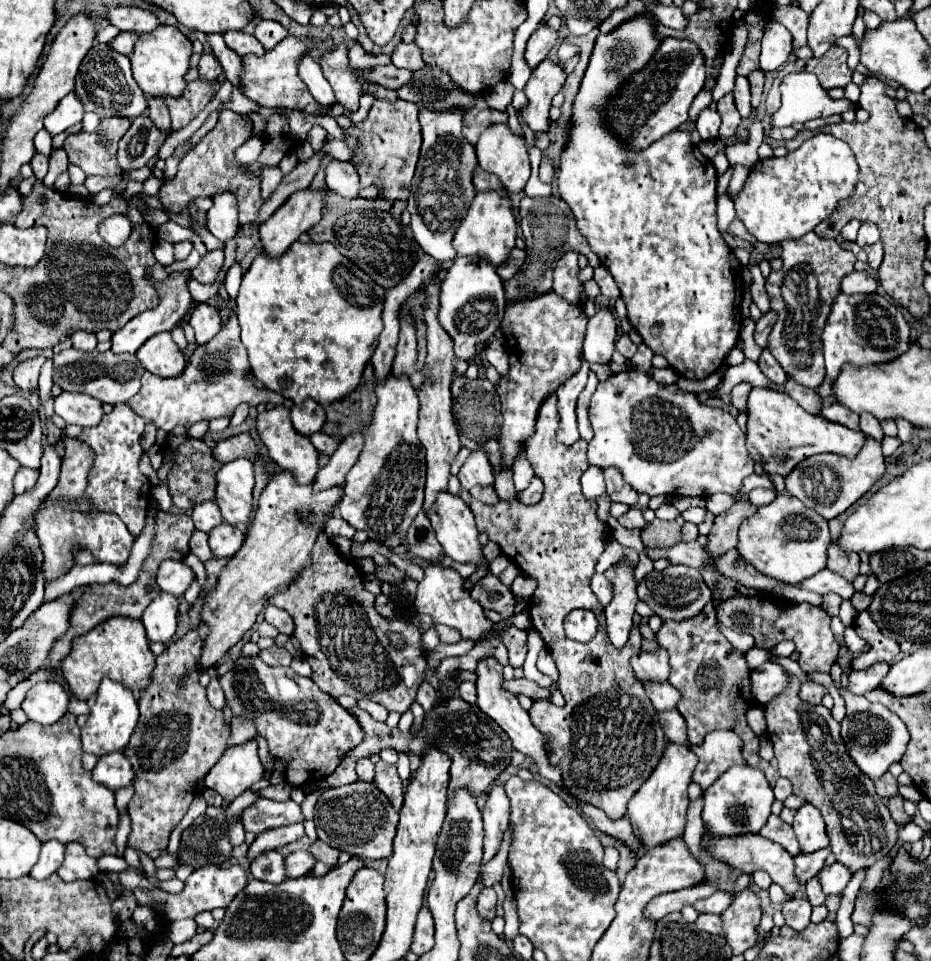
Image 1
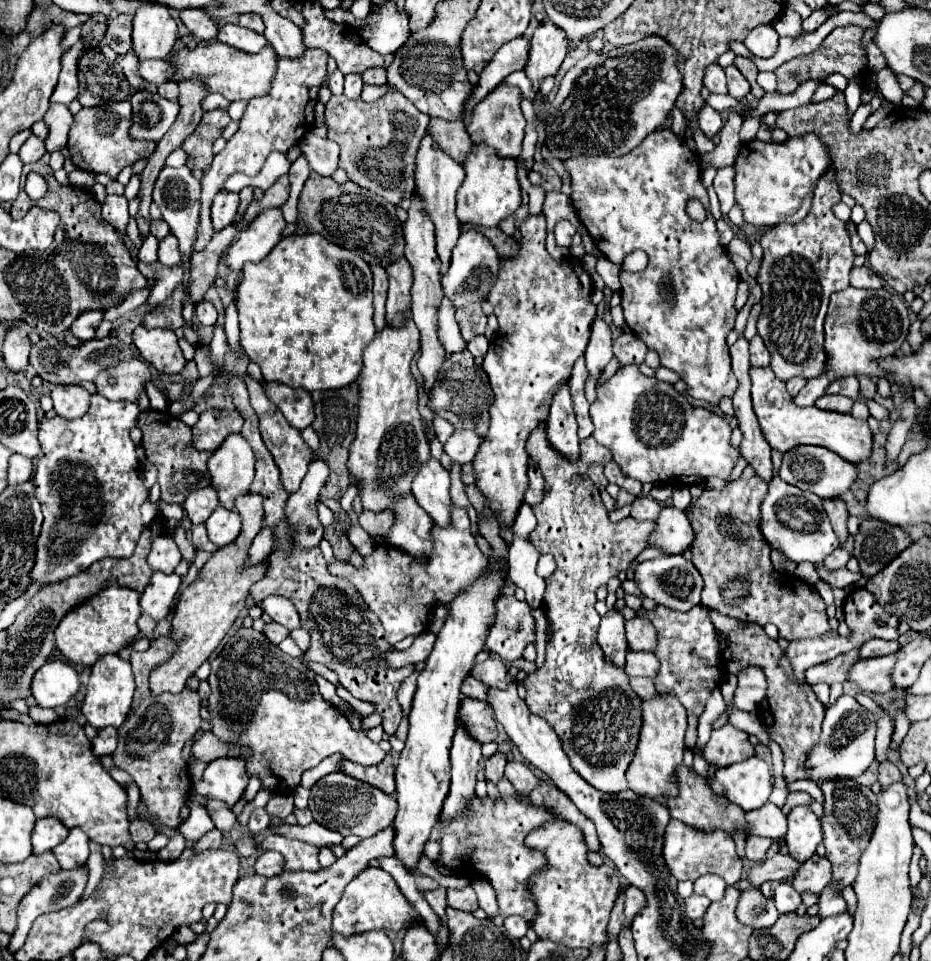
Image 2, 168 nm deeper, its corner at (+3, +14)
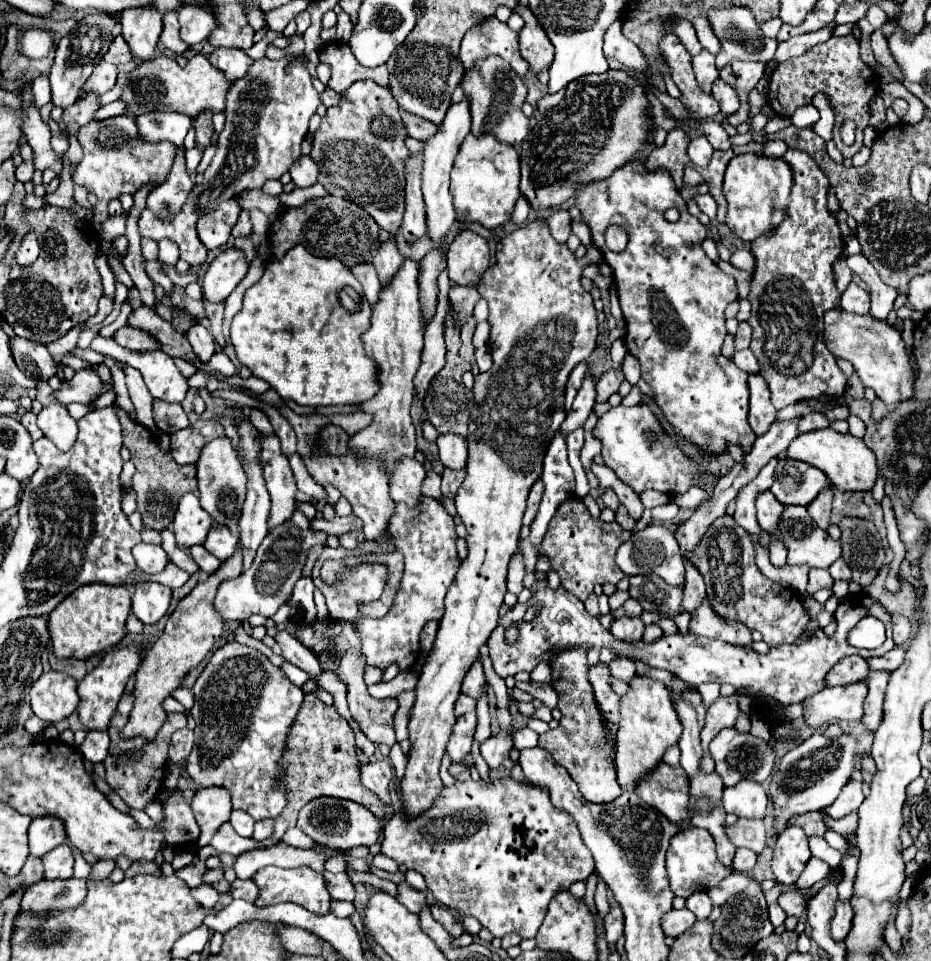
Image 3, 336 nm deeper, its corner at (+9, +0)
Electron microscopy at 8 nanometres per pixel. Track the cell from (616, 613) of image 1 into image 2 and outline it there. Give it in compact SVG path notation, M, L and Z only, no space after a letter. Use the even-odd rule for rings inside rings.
M613 608L601 618L597 642L613 664L617 664L617 666L625 664L625 656L627 656L629 648L627 648L627 640L625 640L625 618L619 610Z

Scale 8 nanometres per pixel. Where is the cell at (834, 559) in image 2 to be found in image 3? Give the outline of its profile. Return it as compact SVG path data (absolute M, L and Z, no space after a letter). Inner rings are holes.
M839 558L831 568L829 568L829 574L835 578L835 580L851 580L851 568L845 564L843 558Z

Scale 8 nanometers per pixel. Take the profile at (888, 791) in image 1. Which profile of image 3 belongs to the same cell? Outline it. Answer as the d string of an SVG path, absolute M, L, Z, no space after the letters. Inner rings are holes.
M851 780L847 786L843 786L843 790L841 790L837 802L831 804L831 806L827 806L823 812L825 812L827 816L831 816L831 818L843 818L845 814L855 812L855 810L861 806L863 798L865 798L865 796L863 796L863 792L861 792L861 782Z

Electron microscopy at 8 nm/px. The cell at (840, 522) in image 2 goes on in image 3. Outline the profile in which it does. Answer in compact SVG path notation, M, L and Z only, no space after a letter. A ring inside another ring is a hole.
M831 488L823 490L823 494L819 494L819 498L815 498L813 502L807 504L807 510L811 514L811 518L817 522L817 526L821 526L823 530L827 530L829 526L829 514L831 514L831 498L833 492Z

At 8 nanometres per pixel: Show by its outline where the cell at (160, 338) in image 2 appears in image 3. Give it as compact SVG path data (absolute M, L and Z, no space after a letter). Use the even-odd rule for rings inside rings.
M95 336L91 342L91 350L111 356L115 360L123 360L137 368L155 400L163 400L169 404L181 404L187 396L189 384L183 374L173 364L173 358L161 350L153 352L129 352L123 350L113 338Z

